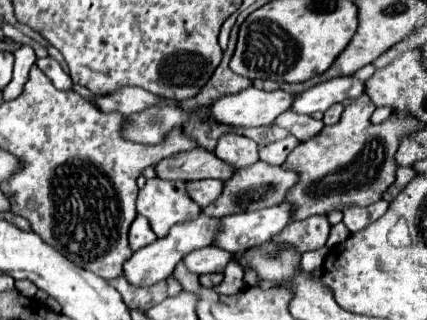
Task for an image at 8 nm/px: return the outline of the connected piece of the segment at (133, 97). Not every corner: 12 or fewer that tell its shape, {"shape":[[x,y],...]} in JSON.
{"shape":[[124,88],[108,98],[96,96],[106,114],[138,114],[160,104],[156,94]]}

